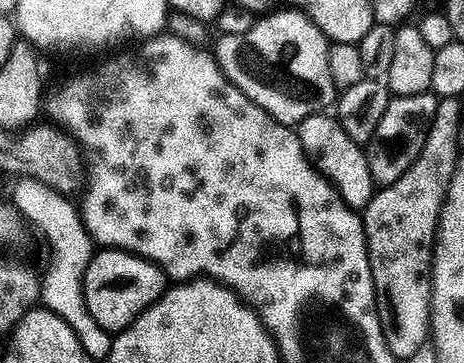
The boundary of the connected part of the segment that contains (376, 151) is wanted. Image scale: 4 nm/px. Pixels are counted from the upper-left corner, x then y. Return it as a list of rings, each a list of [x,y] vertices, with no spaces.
[[[432,91],[408,96],[392,95],[389,106],[385,106],[385,114],[381,114],[374,140],[365,148],[369,174],[376,185],[397,182],[397,178],[401,178],[401,174],[405,174],[405,170],[413,166],[413,158],[417,158],[417,154],[421,154],[421,146],[425,146],[427,131],[433,122],[433,114],[439,102],[440,97]]]

